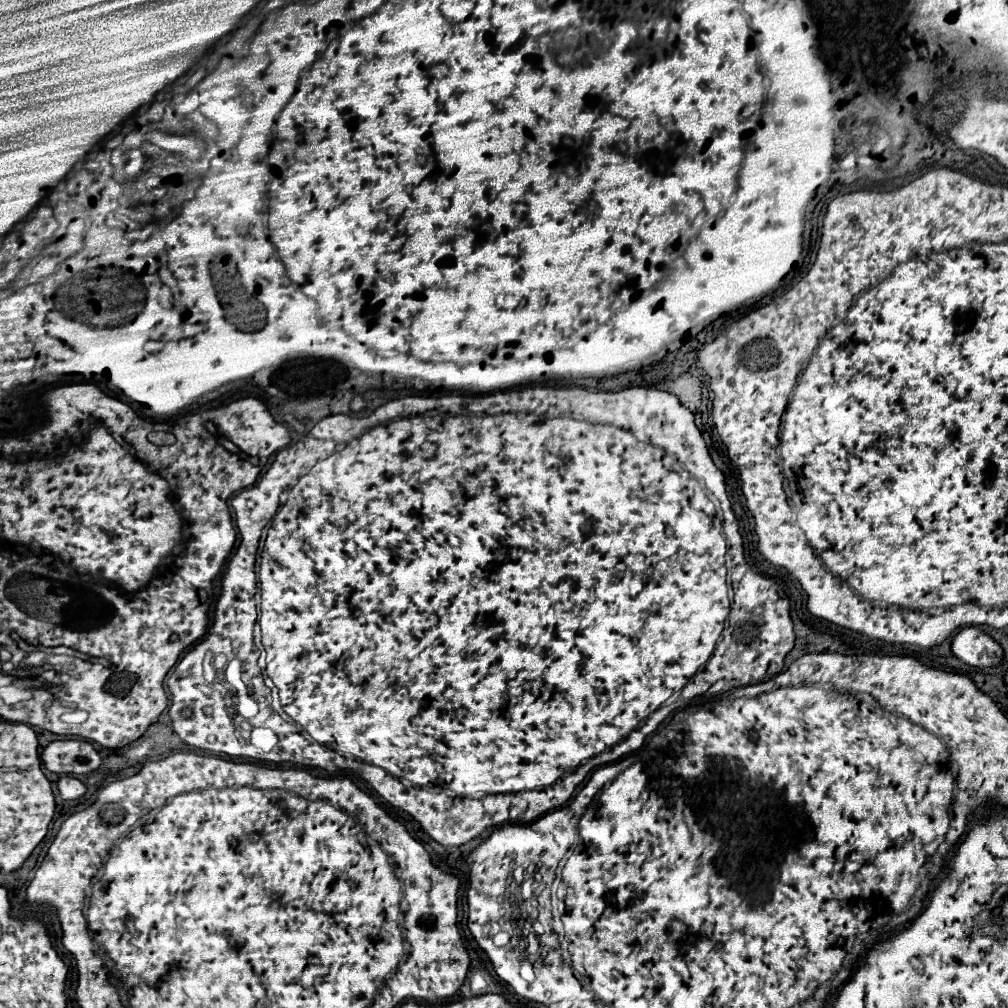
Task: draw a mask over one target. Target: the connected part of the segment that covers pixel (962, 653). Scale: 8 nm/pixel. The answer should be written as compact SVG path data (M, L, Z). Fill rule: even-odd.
M966 626L958 630L952 636L950 650L958 660L980 668L994 666L1002 660L1000 644L996 644L988 634L984 634L974 626Z

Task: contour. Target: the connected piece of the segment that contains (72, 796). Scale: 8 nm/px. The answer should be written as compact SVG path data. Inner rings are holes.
M60 776L58 790L60 790L60 796L64 800L78 800L86 792L86 786L74 776Z

